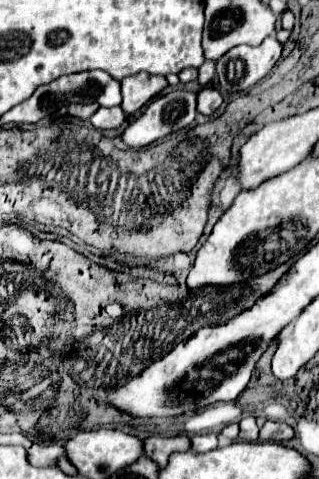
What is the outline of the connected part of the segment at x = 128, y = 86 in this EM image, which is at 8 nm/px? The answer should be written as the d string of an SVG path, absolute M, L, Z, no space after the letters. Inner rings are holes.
M137 74L129 76L121 82L123 88L123 102L121 108L129 116L143 108L151 98L155 98L163 88L167 88L167 80L163 76L151 76L151 74Z

